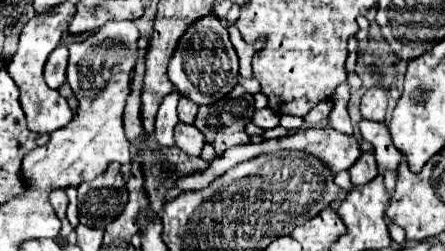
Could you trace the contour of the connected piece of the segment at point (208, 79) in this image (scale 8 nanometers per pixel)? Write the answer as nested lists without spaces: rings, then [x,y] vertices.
[[[205,16],[193,26],[189,26],[189,30],[181,36],[179,48],[171,58],[169,78],[181,96],[191,98],[199,106],[215,104],[217,100],[227,96],[231,88],[237,86],[239,62],[233,44],[229,42],[229,32],[221,24],[221,20],[217,20],[215,16]]]

